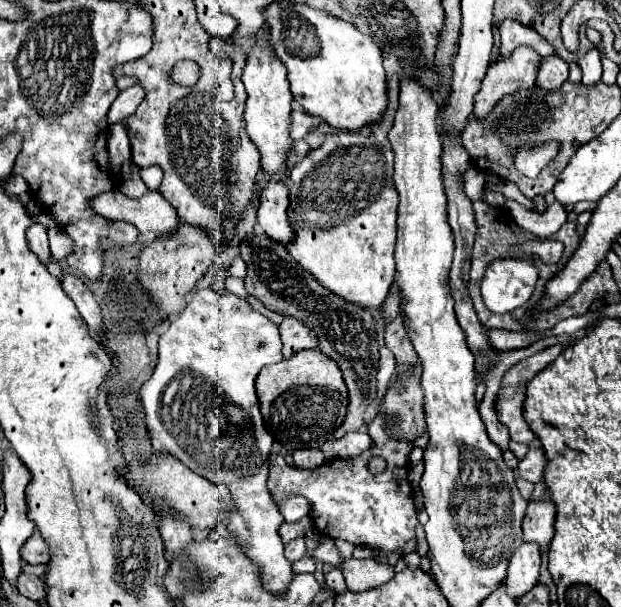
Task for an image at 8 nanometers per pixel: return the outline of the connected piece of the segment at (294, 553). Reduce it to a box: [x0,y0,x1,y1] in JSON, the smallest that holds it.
[285,538,307,562]

